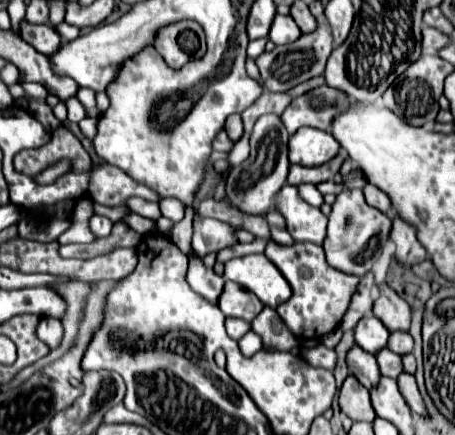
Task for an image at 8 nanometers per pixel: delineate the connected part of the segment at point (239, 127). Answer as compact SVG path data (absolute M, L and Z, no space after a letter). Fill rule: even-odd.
M231 115L225 123L225 131L229 135L229 139L235 143L239 141L239 137L243 135L243 123L241 123L241 117L239 115Z

